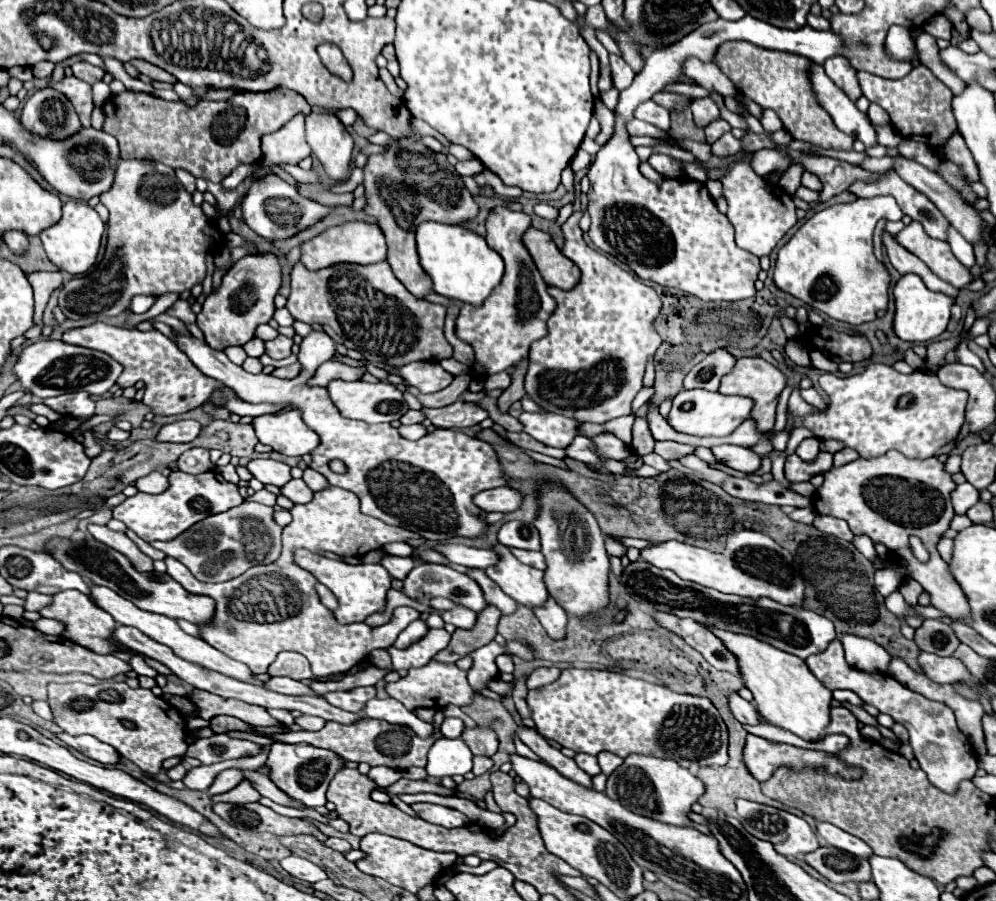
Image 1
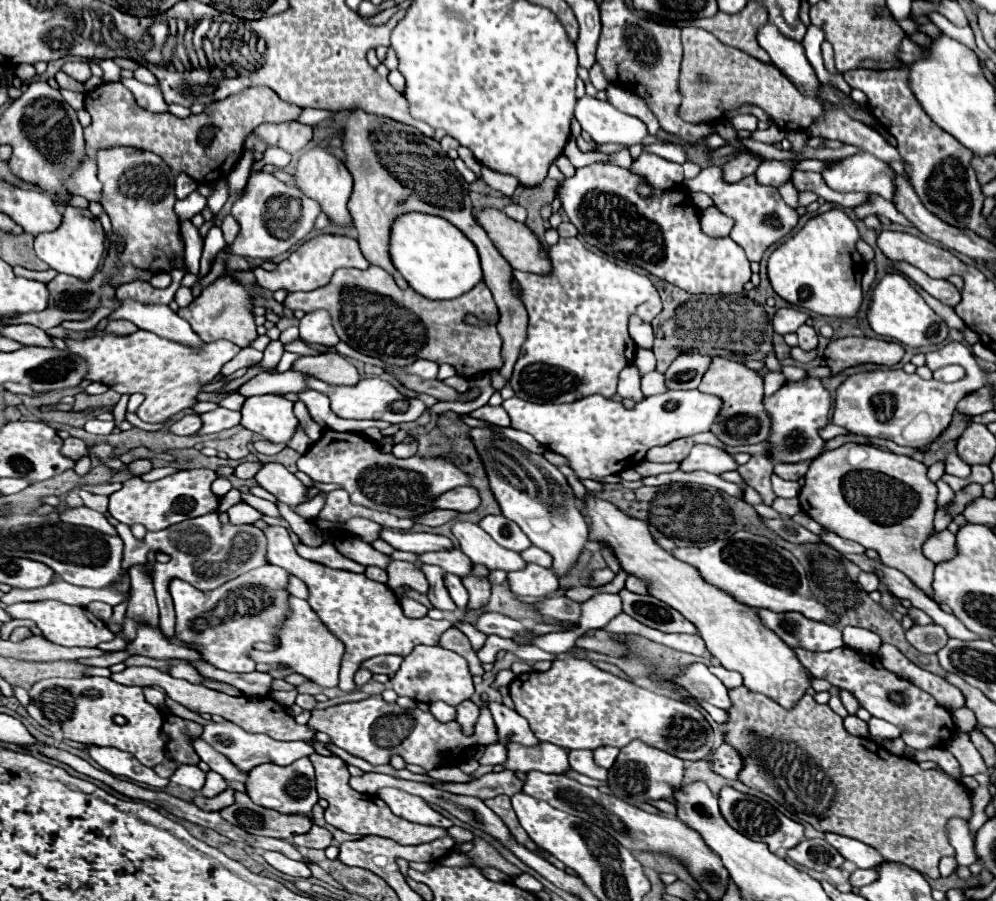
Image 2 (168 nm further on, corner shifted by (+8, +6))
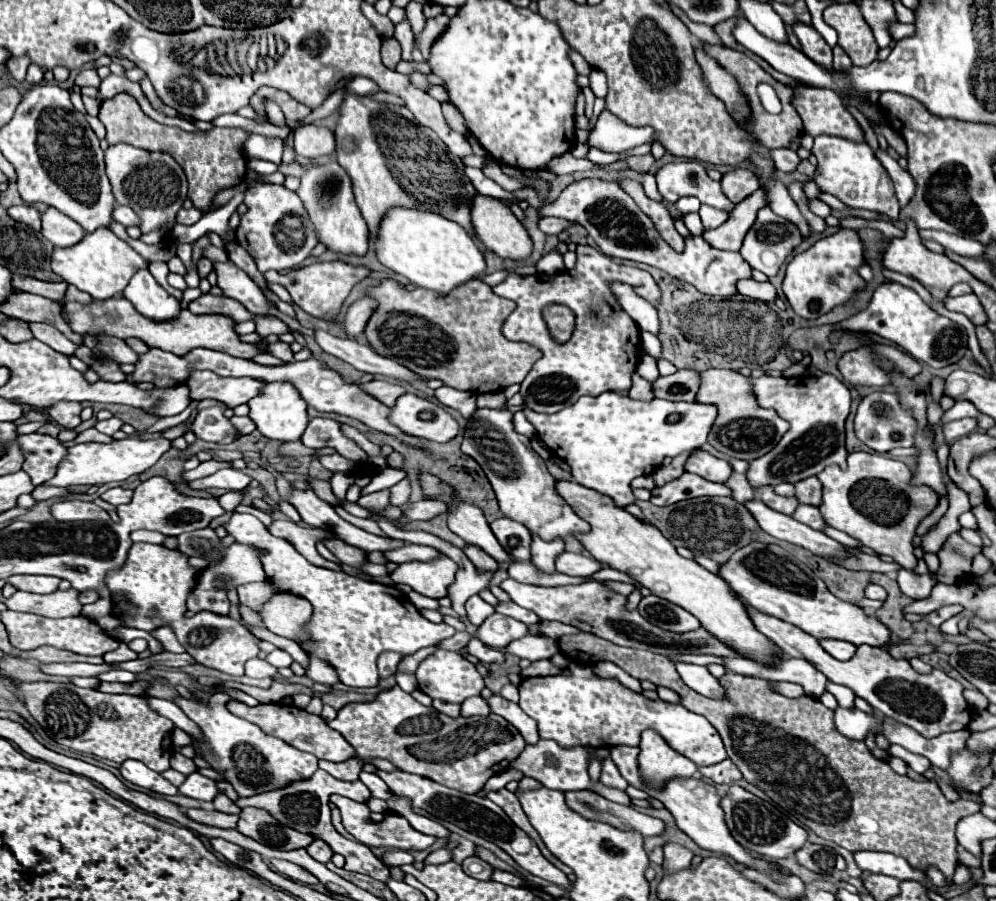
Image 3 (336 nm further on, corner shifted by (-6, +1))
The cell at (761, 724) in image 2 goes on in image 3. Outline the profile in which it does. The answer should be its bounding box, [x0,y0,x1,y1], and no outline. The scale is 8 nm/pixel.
[560,633,980,885]

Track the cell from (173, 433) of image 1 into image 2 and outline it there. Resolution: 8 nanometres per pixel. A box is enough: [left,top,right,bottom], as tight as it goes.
[170,414,202,436]

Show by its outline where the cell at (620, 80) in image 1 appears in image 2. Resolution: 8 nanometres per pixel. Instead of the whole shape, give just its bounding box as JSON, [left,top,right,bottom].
[590,64,610,90]

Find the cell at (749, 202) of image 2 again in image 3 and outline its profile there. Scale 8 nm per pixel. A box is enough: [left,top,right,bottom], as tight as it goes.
[740,205,802,277]

